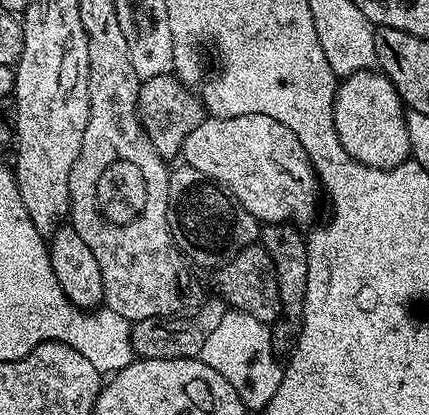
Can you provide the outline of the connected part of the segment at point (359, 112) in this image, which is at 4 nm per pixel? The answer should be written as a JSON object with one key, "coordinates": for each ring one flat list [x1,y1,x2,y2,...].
{"coordinates":[[362,70,352,72,338,83,335,102,333,103,333,117,335,118,335,130,339,134,339,142,351,158,363,162,367,166,376,168,394,168,402,162,410,159,409,131,405,117,407,109,401,103,401,95,395,90,395,86,385,75,377,70]]}

